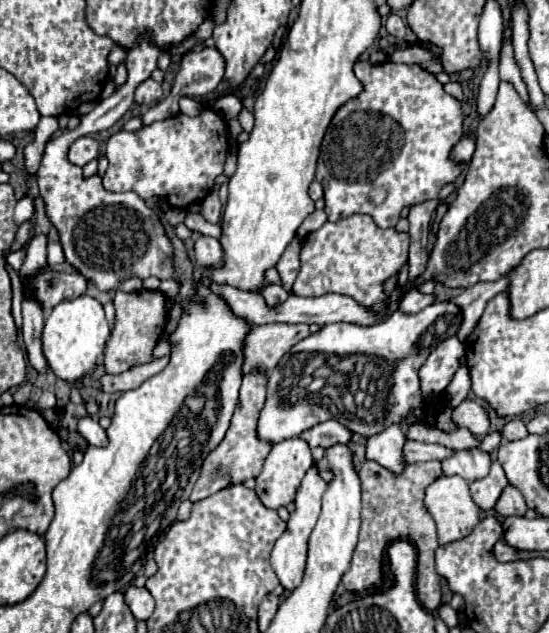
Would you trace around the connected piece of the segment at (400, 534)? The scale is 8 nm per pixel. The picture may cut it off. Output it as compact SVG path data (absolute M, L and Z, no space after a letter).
M367 460L359 470L361 480L361 492L363 492L363 512L361 512L361 532L359 532L359 544L353 552L353 560L349 570L343 574L343 586L351 592L363 592L373 586L381 584L381 562L385 548L401 538L409 540L417 548L417 598L427 610L435 610L441 606L441 586L439 586L439 574L435 570L435 550L439 548L437 542L437 530L431 514L427 512L423 500L427 486L439 478L441 462L417 462L409 464L403 470L403 476L393 476L391 472L387 476L371 476L371 462Z

